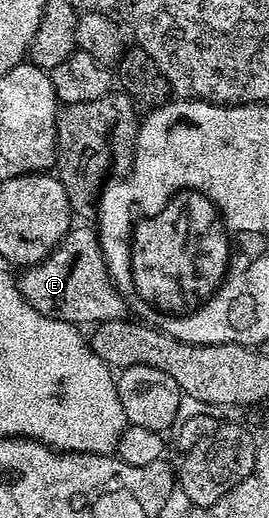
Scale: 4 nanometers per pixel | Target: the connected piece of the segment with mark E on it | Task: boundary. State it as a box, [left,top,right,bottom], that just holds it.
[17,227,129,327]

